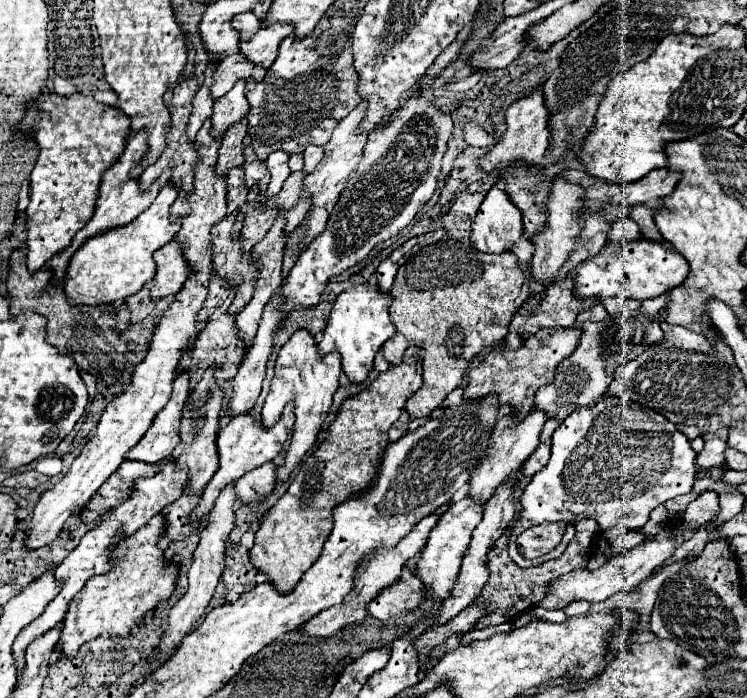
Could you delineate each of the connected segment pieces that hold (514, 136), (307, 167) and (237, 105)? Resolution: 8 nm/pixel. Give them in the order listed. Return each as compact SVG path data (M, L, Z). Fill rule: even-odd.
M542 89L534 91L526 99L520 99L516 103L512 103L506 111L506 121L508 121L506 133L498 139L498 143L482 159L476 161L478 169L492 175L492 173L502 171L504 167L508 167L508 163L514 163L514 159L524 159L524 163L532 163L534 167L542 165L542 159L544 159L546 149L548 149L548 141L550 141L550 131L548 131L548 119L546 117L548 117L548 111L544 107Z
M308 147L306 151L304 151L304 167L302 167L302 171L304 173L310 173L318 163L320 163L320 159L322 159L322 155L324 155L324 149L322 147Z
M238 81L236 87L230 89L230 93L226 93L222 99L218 99L214 103L214 115L212 115L212 135L214 139L222 139L226 135L226 131L236 125L238 121L244 119L244 115L248 113L248 101L244 95L244 85L246 81Z

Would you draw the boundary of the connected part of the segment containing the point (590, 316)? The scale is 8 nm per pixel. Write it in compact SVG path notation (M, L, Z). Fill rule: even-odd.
M598 303L598 305L594 305L592 309L588 309L588 311L582 311L580 315L578 315L578 319L576 319L576 325L580 327L584 321L602 321L602 319L606 319L606 309Z

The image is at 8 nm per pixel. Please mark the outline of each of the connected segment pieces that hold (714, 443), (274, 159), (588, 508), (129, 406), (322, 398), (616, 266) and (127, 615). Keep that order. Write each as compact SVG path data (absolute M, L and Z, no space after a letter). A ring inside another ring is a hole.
M726 431L718 433L702 433L704 439L704 449L698 453L696 465L698 469L708 469L708 467L722 467L724 465L724 451L726 451Z
M274 151L274 153L270 153L270 157L266 159L266 167L268 167L270 175L272 175L270 185L268 185L268 189L266 189L266 195L276 195L276 193L280 193L282 183L284 183L286 177L290 175L288 159L290 159L290 155L284 153L284 151Z
M604 395L604 401L598 401L594 407L580 407L572 415L568 415L560 427L554 431L552 437L552 457L548 465L538 471L532 481L526 485L522 497L520 497L520 517L514 523L514 529L510 533L510 559L518 567L536 567L544 561L558 559L568 543L572 541L576 529L574 523L580 519L594 519L602 531L620 525L626 529L642 529L648 521L648 515L662 503L666 503L672 497L686 495L692 491L692 483L696 479L696 465L694 465L696 453L690 447L690 441L686 435L682 435L674 423L664 419L660 413L644 409L644 407L630 407L626 403L614 405L614 399ZM544 521L566 521L568 529L562 539L562 543L556 547L556 551L550 551L544 557L538 559L524 559L516 549L516 537L532 527L540 525Z
M176 297L174 303L168 307L168 311L164 311L162 319L158 321L162 327L154 327L154 335L148 345L146 357L132 371L130 387L124 387L122 393L106 405L98 421L96 435L84 445L84 449L74 459L68 473L52 489L44 491L42 497L38 499L32 511L32 521L28 523L26 549L38 549L42 545L52 543L58 537L64 521L70 515L74 515L76 507L82 507L98 491L98 487L108 479L108 475L112 475L124 461L124 455L146 435L148 427L152 427L152 419L156 419L164 403L168 403L170 399L172 381L176 377L182 351L190 349L198 335L196 333L198 329L194 325L200 309L194 307L202 307L202 301L194 297L192 301L186 303L184 297L184 303L180 303L180 299Z
M300 329L280 349L274 369L276 369L276 373L272 379L272 387L270 387L270 393L262 407L262 423L264 423L264 427L274 427L276 421L280 419L286 403L294 403L294 415L296 415L290 443L286 447L282 463L276 469L276 483L282 483L290 477L292 469L302 461L306 451L316 443L316 437L326 421L328 411L330 411L332 397L338 389L338 379L340 379L342 367L340 367L340 355L330 353L322 359L318 355L314 337L306 329Z
M638 239L632 243L606 243L606 247L592 259L578 265L572 275L576 281L576 293L580 297L624 297L624 299L652 299L668 293L672 287L682 283L688 277L688 261L670 251L668 245L654 243L648 239Z
M152 517L136 535L122 539L116 547L116 567L96 579L88 581L88 587L72 599L72 607L64 619L64 629L60 635L60 657L76 657L82 643L88 643L96 637L128 637L134 627L138 627L144 617L158 607L160 601L166 601L178 577L178 565L164 561L164 551L158 547L158 539L164 535L164 517Z

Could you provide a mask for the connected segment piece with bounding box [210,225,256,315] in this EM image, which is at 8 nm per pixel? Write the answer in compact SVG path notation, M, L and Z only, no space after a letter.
M222 225L212 227L212 263L216 277L224 279L226 283L234 285L234 301L228 307L228 313L238 315L238 311L248 303L254 291L254 267L250 255L242 255L240 239L232 239L230 231Z

